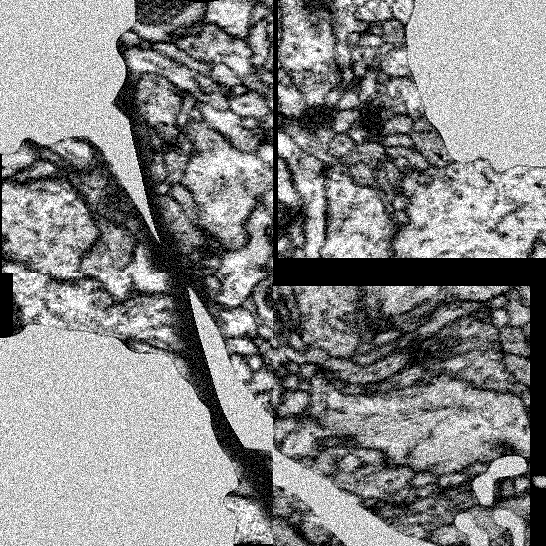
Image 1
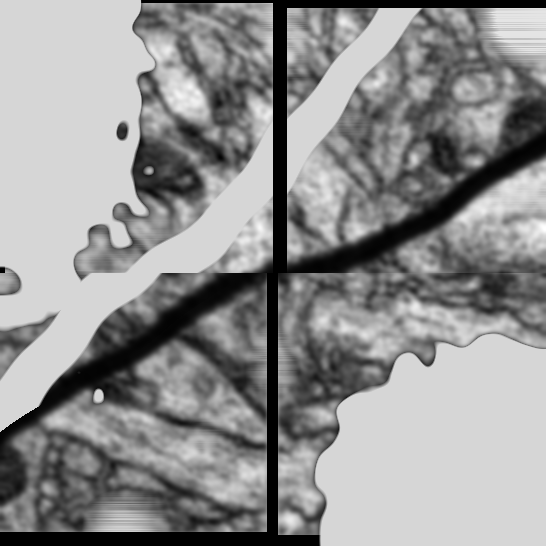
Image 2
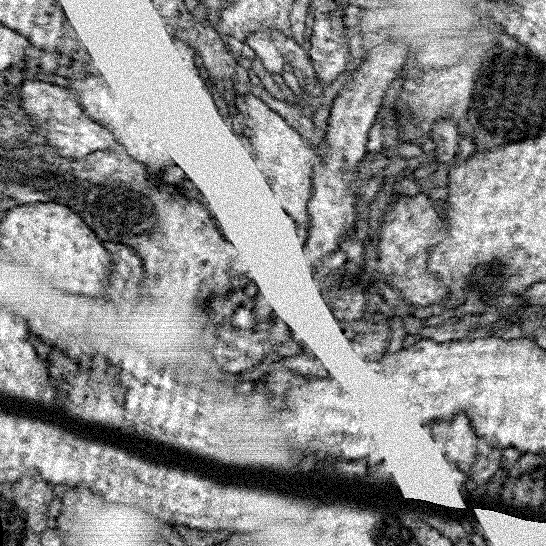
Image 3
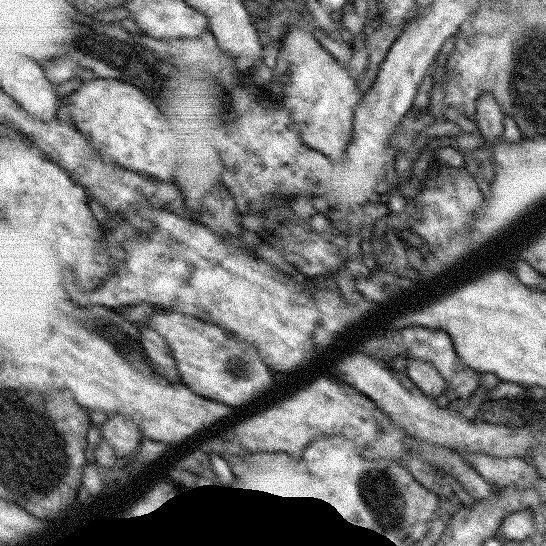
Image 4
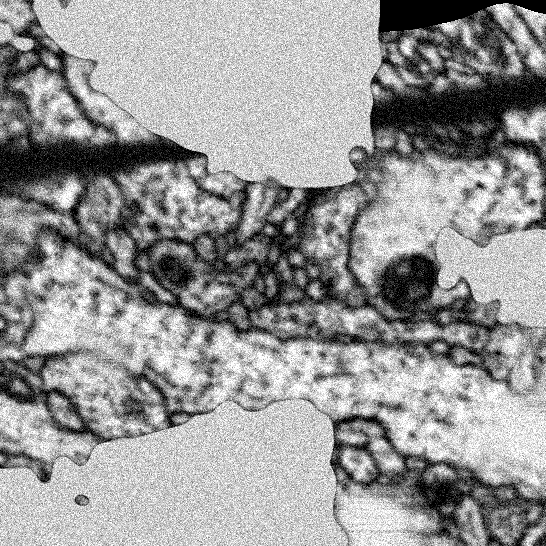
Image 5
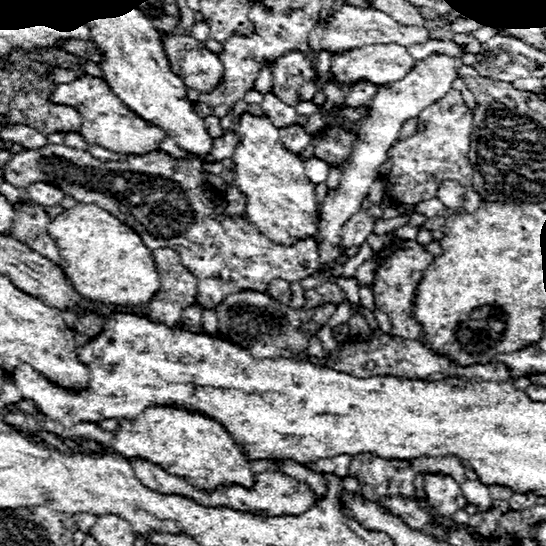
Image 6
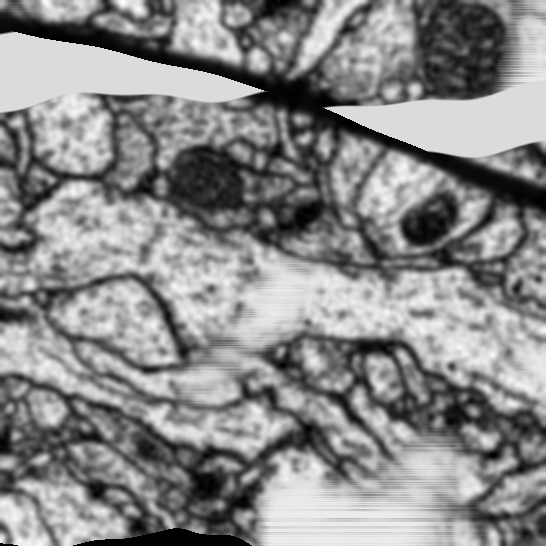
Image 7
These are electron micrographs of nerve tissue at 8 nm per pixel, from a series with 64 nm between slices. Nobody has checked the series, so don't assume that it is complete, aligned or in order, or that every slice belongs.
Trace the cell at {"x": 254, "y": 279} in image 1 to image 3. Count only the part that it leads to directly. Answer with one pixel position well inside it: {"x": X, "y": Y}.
{"x": 334, "y": 193}

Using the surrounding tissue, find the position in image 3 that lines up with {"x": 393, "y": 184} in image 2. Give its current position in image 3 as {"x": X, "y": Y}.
{"x": 358, "y": 162}

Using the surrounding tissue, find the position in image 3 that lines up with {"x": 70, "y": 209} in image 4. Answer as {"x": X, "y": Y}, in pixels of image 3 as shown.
{"x": 12, "y": 348}

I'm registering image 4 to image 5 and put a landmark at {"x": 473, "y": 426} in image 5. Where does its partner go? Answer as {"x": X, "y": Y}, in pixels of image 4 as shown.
{"x": 544, "y": 350}

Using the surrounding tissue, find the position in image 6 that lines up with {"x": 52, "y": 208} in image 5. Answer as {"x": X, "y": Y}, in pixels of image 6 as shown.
{"x": 127, "y": 300}

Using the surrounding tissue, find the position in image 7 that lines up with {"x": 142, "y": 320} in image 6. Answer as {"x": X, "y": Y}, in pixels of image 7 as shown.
{"x": 96, "y": 188}

